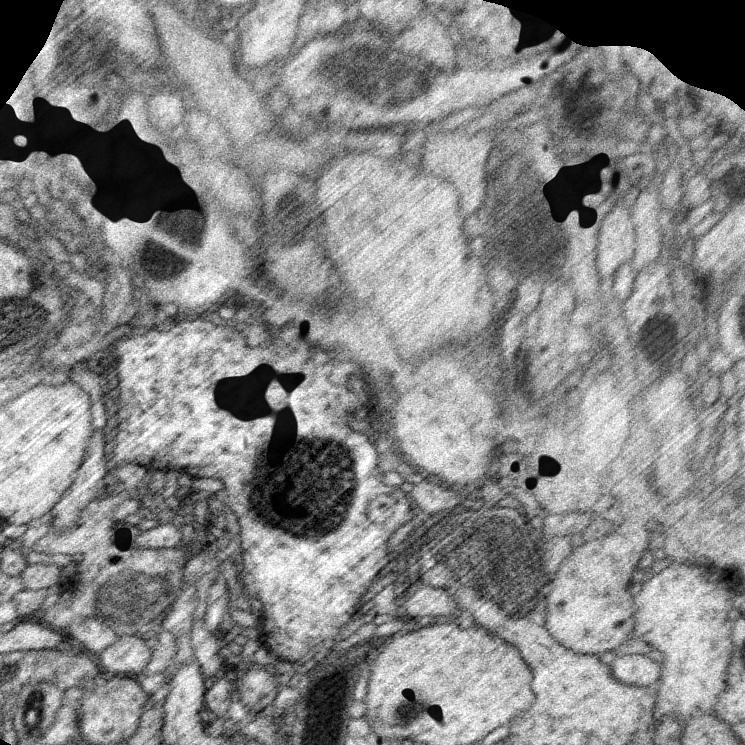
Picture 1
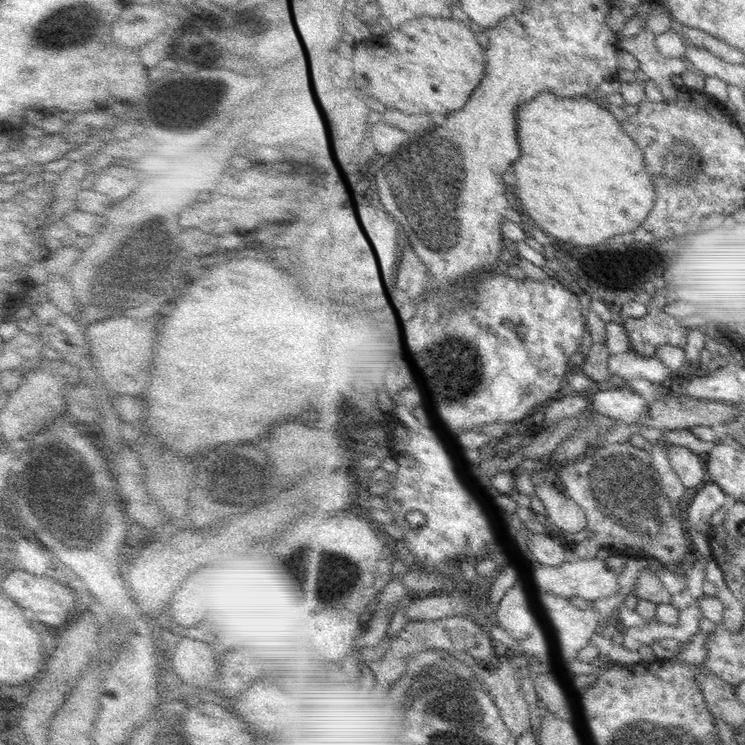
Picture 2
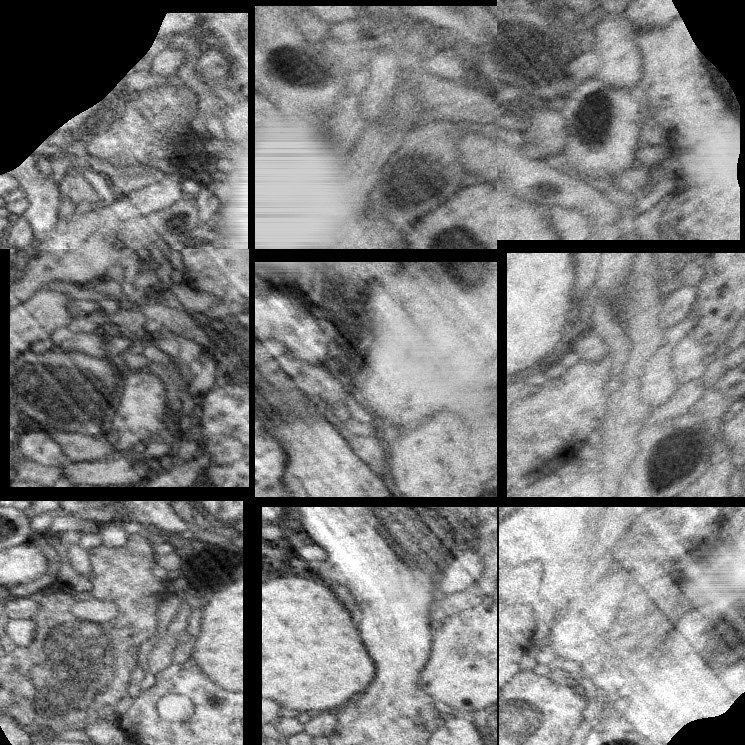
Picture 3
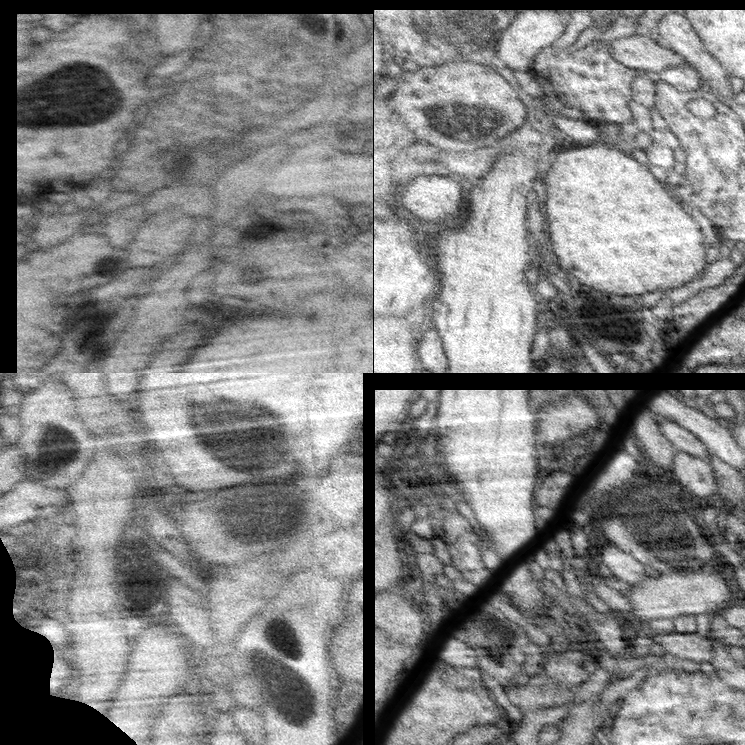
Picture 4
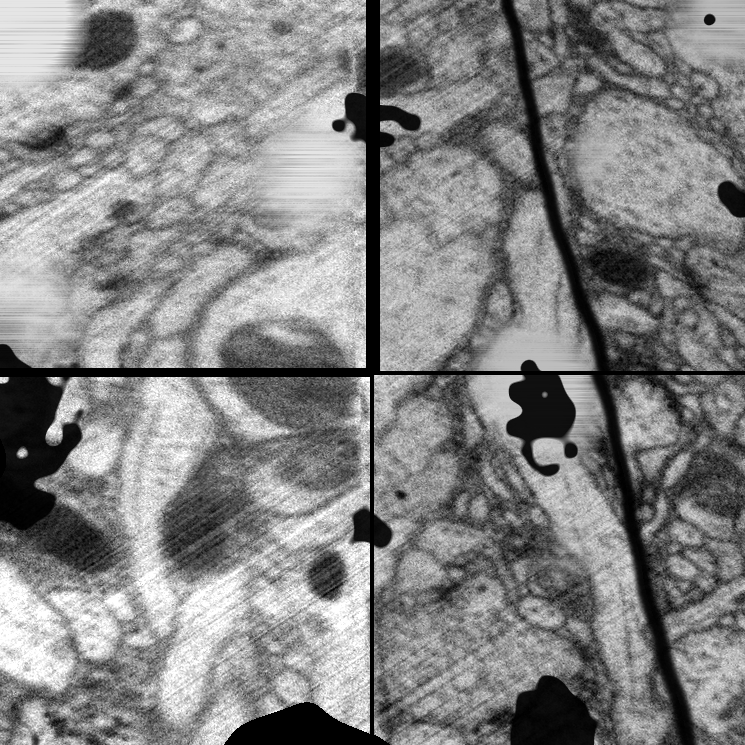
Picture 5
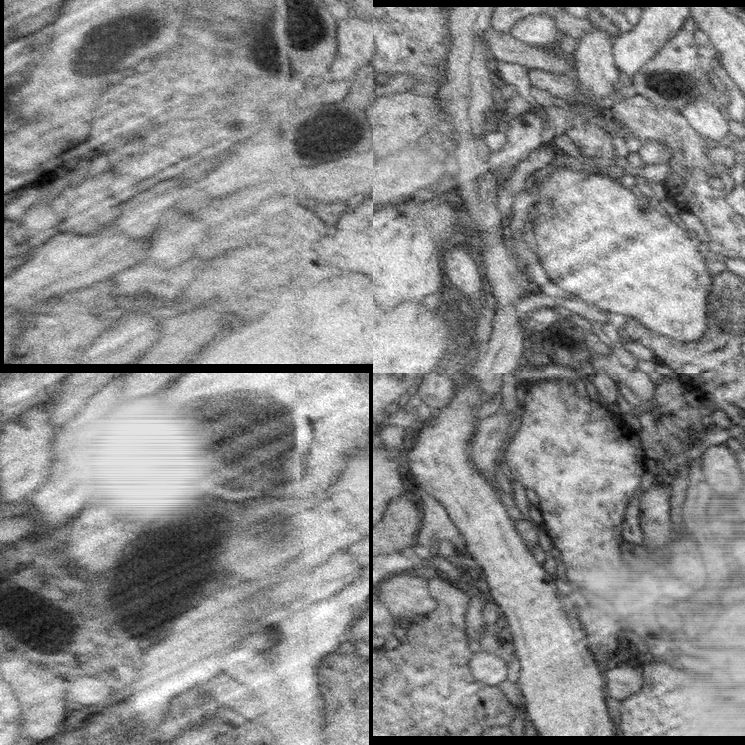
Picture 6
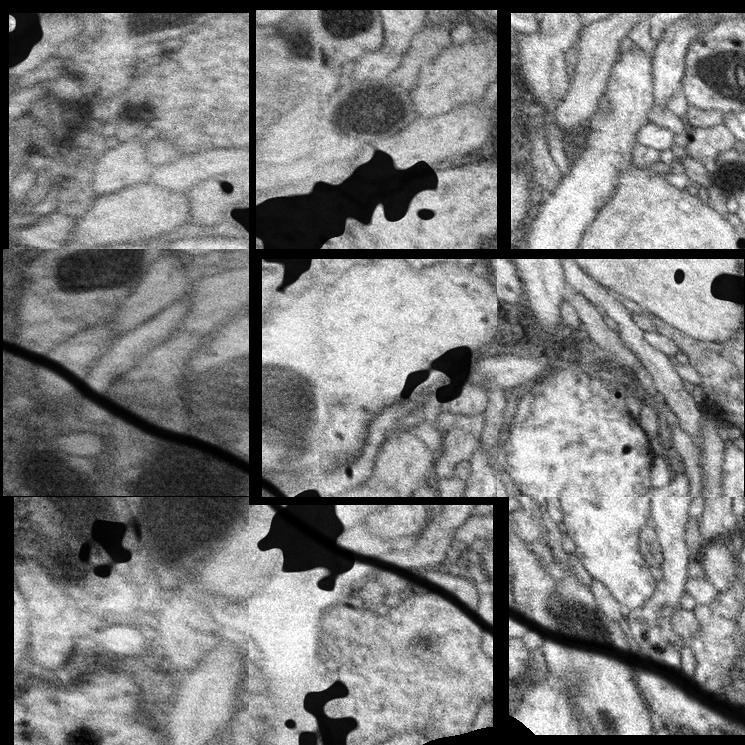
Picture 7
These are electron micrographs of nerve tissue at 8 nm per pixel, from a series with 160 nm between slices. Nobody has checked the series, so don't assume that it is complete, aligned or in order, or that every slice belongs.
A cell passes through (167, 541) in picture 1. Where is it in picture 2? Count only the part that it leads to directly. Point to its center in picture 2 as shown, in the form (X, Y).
(564, 513)

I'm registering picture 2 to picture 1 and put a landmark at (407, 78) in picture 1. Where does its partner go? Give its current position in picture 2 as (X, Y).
(46, 451)

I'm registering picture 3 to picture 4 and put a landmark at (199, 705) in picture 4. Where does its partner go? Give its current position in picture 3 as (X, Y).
(360, 11)

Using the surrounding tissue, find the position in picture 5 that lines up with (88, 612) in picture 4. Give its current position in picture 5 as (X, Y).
(140, 580)

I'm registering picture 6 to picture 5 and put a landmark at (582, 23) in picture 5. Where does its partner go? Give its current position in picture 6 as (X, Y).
(524, 95)

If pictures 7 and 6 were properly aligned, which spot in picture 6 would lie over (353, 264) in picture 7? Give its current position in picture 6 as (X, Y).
(329, 273)

